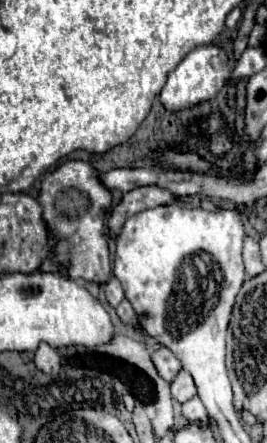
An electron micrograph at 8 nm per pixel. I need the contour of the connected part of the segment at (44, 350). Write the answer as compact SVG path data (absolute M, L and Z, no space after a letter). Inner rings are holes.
M40 343L40 347L36 349L36 355L34 355L34 363L44 373L60 371L60 355L48 343Z

